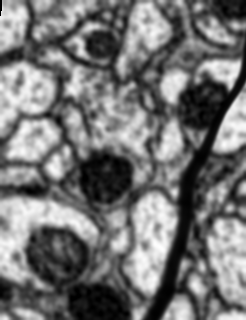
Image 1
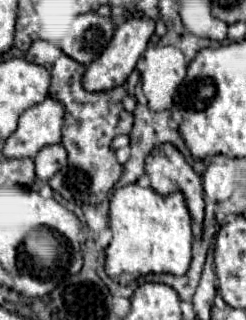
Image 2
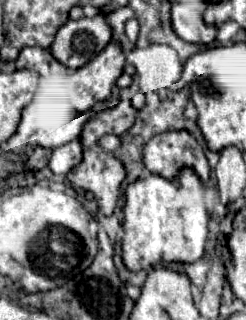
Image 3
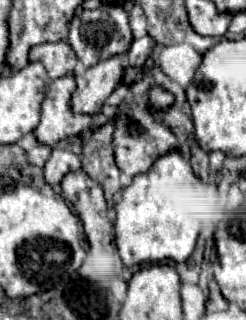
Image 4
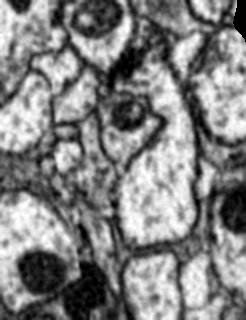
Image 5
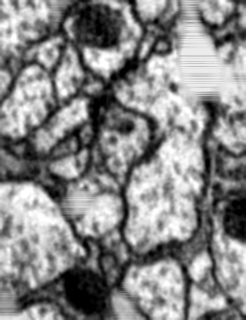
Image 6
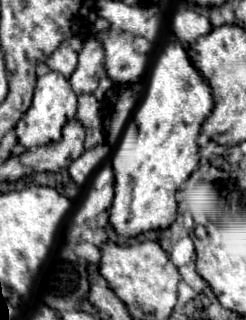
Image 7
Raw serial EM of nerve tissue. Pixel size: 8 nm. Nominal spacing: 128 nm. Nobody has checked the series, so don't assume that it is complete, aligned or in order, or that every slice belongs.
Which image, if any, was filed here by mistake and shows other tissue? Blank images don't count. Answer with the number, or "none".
none

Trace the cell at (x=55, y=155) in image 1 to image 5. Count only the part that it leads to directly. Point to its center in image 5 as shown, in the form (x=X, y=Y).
(x=64, y=156)

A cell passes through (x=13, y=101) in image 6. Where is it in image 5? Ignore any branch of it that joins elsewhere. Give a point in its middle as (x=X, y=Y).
(x=14, y=128)

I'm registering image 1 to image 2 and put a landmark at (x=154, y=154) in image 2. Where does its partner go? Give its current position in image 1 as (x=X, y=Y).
(x=173, y=160)

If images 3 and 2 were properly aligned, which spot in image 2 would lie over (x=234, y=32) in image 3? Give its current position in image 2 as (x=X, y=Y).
(x=245, y=27)

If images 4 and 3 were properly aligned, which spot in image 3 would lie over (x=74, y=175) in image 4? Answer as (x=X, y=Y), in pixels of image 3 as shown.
(x=86, y=170)

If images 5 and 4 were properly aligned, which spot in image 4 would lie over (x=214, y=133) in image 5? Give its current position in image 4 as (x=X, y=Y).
(x=217, y=144)

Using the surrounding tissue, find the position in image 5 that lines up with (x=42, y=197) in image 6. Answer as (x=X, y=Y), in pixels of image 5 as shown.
(x=45, y=208)

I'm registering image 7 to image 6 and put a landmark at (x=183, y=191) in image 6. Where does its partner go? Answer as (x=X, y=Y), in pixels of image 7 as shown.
(x=165, y=184)

